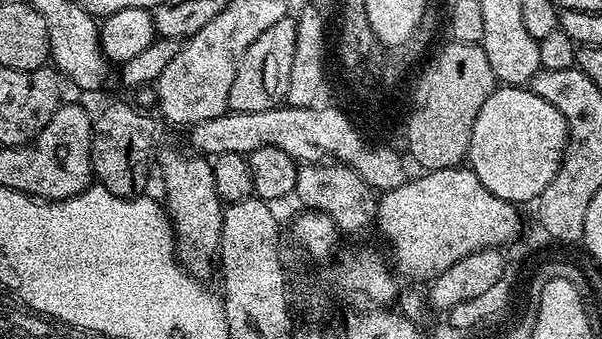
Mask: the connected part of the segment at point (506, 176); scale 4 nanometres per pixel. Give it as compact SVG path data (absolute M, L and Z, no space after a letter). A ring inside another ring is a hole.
M498 87L480 107L480 115L476 115L476 127L472 127L472 143L468 154L469 168L496 195L505 201L523 203L522 201L533 202L552 183L552 179L558 170L558 164L562 161L562 150L566 148L566 121L544 99L540 99L534 93L531 93L526 87Z

